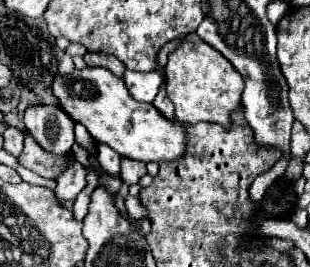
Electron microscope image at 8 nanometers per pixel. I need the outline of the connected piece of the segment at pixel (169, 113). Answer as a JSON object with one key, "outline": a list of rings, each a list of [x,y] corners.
{"outline":[[[165,85],[161,87],[161,91],[157,93],[157,97],[153,99],[153,107],[165,117],[165,119],[173,119],[175,121],[175,107],[173,103],[167,99],[167,93],[165,93]]]}

